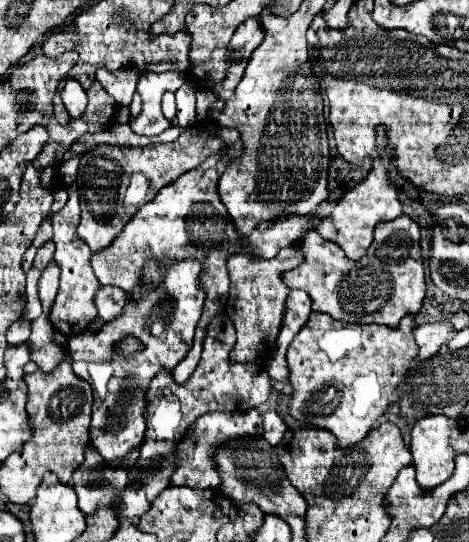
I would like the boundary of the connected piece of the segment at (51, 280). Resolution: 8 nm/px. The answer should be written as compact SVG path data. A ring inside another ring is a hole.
M50 260L50 264L44 268L40 282L38 282L38 296L42 302L42 310L48 314L54 298L58 294L58 280L60 280L60 272L58 272L58 264L54 260Z

